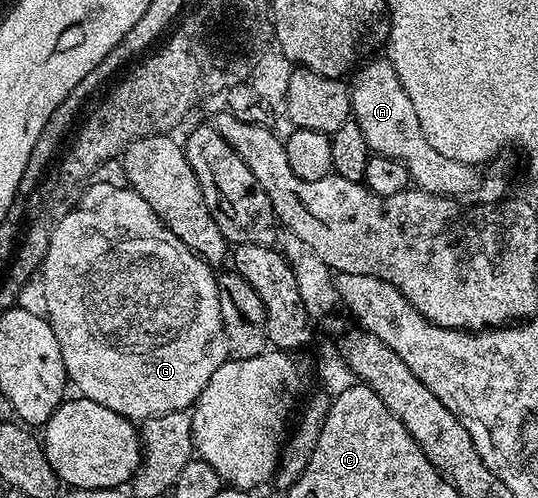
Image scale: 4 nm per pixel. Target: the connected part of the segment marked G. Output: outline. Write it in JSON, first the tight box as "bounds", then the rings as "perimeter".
{"bounds":[42,184,230,421],"perimeter":[[[102,184],[89,186],[81,195],[76,208],[56,223],[42,264],[42,311],[54,329],[54,337],[58,337],[58,349],[62,349],[62,361],[71,386],[76,386],[83,398],[98,401],[98,405],[106,405],[106,409],[114,409],[133,421],[143,421],[171,411],[189,410],[202,389],[206,389],[210,377],[214,377],[214,369],[221,367],[230,355],[228,344],[224,341],[224,322],[220,316],[216,288],[217,276],[212,275],[212,271],[209,264],[199,259],[182,240],[174,237],[172,230],[156,216],[154,209],[150,209],[150,205],[146,205],[146,201],[142,201],[140,194],[131,187],[115,188]]]}

